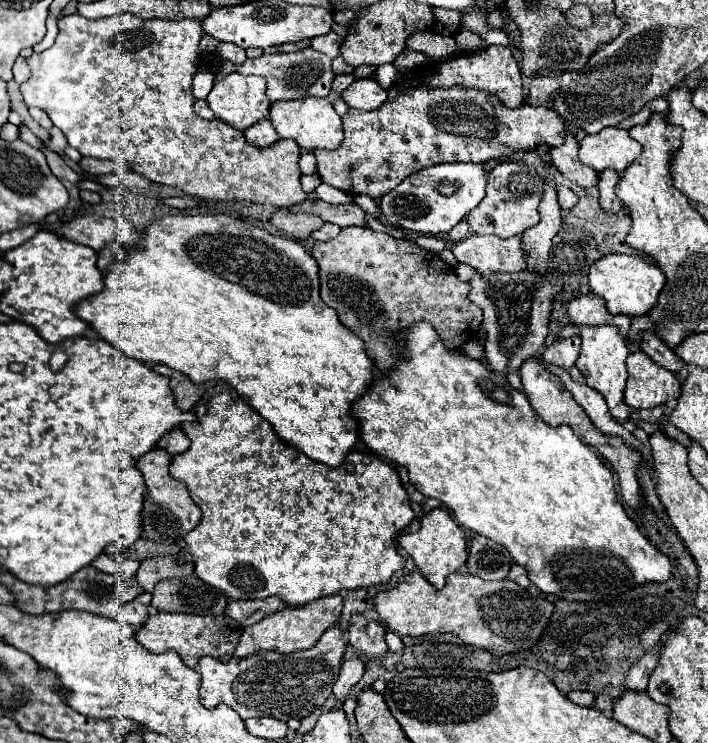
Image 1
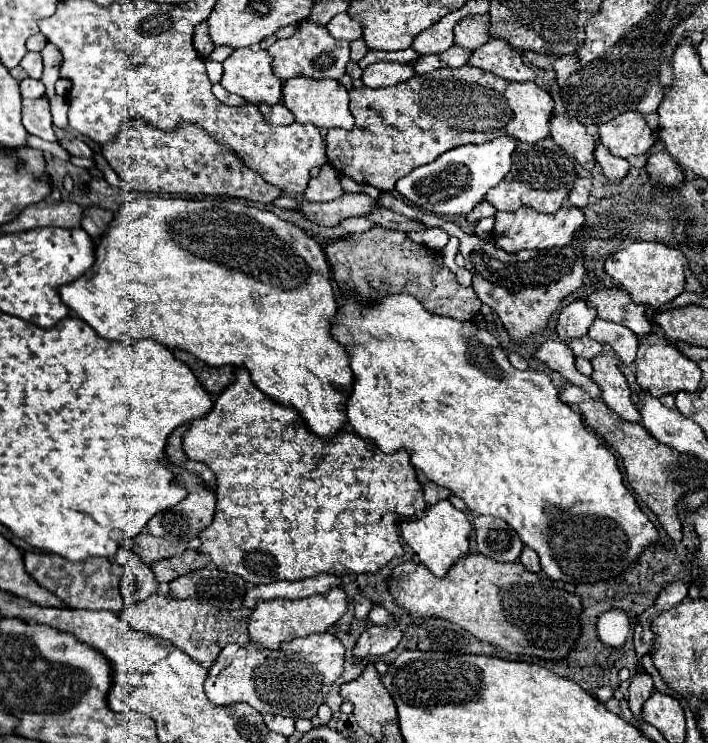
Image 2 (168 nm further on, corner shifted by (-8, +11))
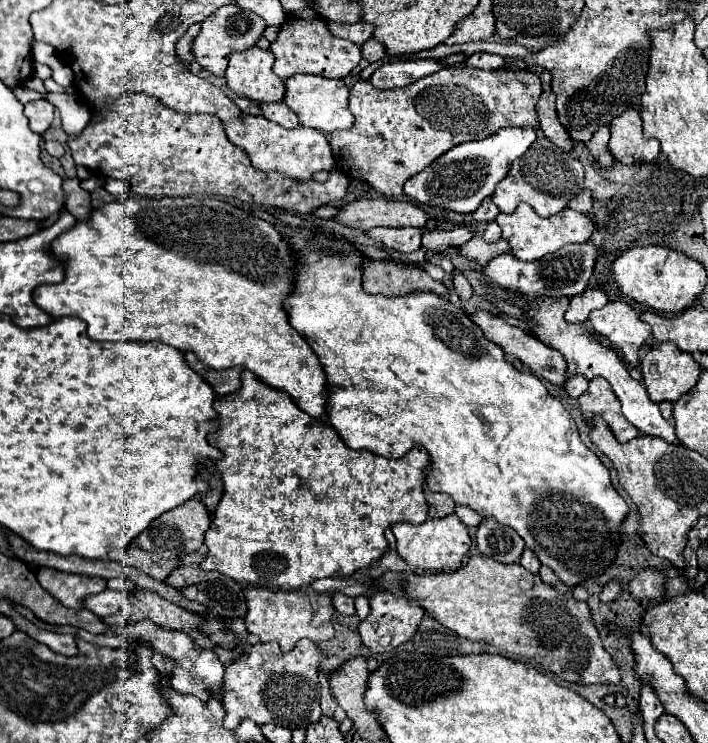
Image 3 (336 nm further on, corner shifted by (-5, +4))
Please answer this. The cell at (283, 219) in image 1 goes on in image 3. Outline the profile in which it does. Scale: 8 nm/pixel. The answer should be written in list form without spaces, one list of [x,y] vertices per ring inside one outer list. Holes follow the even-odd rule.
[[[361,198],[339,206],[335,216],[337,222],[349,228],[369,230],[375,226],[417,226],[423,228],[429,216],[411,200],[395,200],[395,198]]]

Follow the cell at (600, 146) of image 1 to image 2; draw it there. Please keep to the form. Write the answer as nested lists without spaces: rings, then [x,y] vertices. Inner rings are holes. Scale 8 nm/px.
[[[626,111],[616,115],[612,121],[598,127],[600,141],[610,149],[612,155],[630,157],[644,155],[654,145],[652,129],[638,111]]]

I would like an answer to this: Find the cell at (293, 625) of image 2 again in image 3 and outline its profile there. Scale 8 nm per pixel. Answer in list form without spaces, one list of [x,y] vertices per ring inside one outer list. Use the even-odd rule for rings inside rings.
[[[245,588],[245,600],[247,600],[247,616],[245,616],[245,626],[249,634],[255,634],[261,642],[279,642],[283,652],[291,652],[295,644],[301,638],[311,638],[313,642],[323,642],[331,640],[335,636],[331,618],[335,614],[331,594],[315,594],[311,588],[299,588],[299,590],[269,590],[269,588]]]

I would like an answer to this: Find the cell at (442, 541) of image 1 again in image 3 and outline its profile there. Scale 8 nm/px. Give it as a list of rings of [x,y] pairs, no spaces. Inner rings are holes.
[[[447,514],[443,518],[425,520],[423,524],[395,524],[393,534],[397,538],[397,552],[399,556],[413,568],[421,570],[435,570],[435,572],[451,572],[461,566],[463,556],[471,548],[471,538],[467,532],[467,526],[455,516]]]

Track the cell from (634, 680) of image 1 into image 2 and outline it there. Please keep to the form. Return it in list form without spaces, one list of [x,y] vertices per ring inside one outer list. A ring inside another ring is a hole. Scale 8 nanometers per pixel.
[[[636,673],[634,679],[632,679],[632,685],[630,685],[630,697],[628,697],[628,703],[630,703],[630,711],[636,719],[642,719],[642,705],[644,701],[652,695],[654,691],[654,681],[648,673]]]

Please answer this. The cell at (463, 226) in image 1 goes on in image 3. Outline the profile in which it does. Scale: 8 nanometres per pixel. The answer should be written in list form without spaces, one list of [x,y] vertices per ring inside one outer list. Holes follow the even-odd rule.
[[[489,198],[489,200],[481,202],[477,212],[473,212],[473,220],[475,222],[493,222],[497,218],[497,214],[499,214],[499,210],[497,210],[497,206]]]

